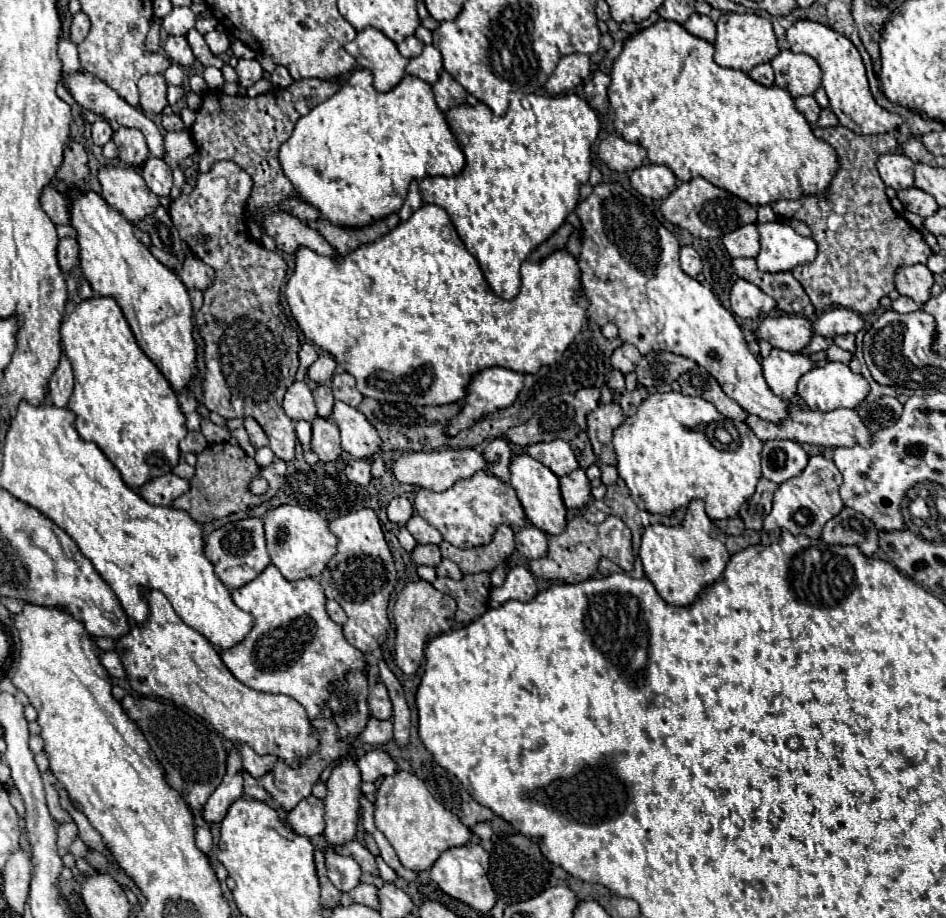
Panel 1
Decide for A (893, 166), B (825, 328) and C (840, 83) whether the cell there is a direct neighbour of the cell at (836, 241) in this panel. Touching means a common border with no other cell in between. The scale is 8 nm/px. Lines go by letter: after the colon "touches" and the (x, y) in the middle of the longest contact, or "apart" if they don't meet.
A: touches (878, 170)
B: touches (844, 307)
C: touches (863, 133)

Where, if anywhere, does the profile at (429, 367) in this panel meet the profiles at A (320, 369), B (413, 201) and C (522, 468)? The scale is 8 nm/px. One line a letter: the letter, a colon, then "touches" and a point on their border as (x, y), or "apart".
A: touches (330, 355)
B: touches (412, 213)
C: apart

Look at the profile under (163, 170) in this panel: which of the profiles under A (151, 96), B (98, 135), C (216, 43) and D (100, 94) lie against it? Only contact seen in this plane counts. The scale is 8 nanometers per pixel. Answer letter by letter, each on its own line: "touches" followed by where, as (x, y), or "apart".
A: apart
B: apart
C: apart
D: touches (157, 157)

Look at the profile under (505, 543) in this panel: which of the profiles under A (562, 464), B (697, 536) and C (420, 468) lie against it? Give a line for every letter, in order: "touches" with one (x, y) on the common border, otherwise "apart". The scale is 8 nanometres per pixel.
A: apart
B: apart
C: apart

